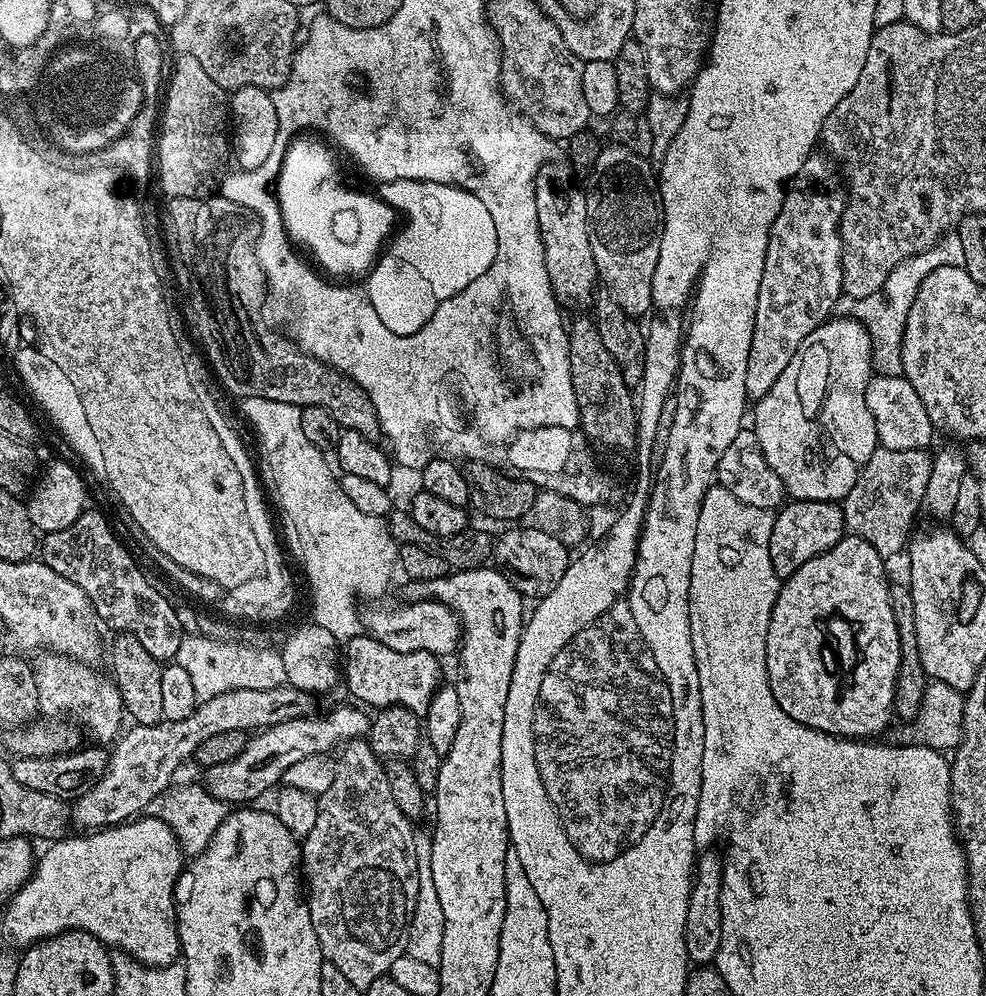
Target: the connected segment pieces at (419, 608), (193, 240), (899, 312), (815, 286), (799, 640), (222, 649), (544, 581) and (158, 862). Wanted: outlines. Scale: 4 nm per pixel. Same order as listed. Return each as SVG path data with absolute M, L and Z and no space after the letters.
M413 600L399 602L393 608L376 608L373 612L365 611L362 624L367 635L374 637L379 644L390 646L390 650L399 652L417 652L426 650L441 658L455 653L460 646L462 621L451 608L438 600Z
M219 194L203 200L171 198L167 203L168 217L164 220L164 228L168 231L168 244L172 247L172 272L176 275L176 284L184 299L184 320L200 339L221 386L233 392L237 398L266 398L286 406L324 408L336 419L341 429L361 432L366 439L379 441L382 433L378 414L367 392L363 392L350 376L341 375L320 360L306 355L287 335L279 336L264 325L260 303L264 298L266 300L266 281L256 257L258 232L253 217L242 206Z
M951 232L941 236L934 247L911 256L910 259L899 263L887 276L886 282L875 292L862 299L851 299L848 304L847 315L856 319L867 331L871 340L871 358L873 373L877 376L900 376L901 370L901 342L905 330L906 317L917 297L918 286L925 280L928 274L942 266L954 266L963 268L965 254L961 236L958 232Z
M813 154L808 156L806 162L802 162L802 170L798 170L796 177L787 185L784 193L784 201L782 202L782 210L777 213L774 218L774 226L768 235L766 258L764 259L764 265L762 266L762 286L758 286L758 310L754 314L754 334L752 335L752 341L750 342L750 358L746 362L746 394L748 395L749 401L758 402L766 394L770 394L770 386L774 386L774 382L778 382L778 377L782 375L782 370L786 370L786 365L790 362L790 358L794 358L798 346L802 346L806 334L810 334L816 327L829 319L829 317L833 315L832 307L834 307L839 300L842 300L844 279L842 278L840 219L844 213L844 207L847 205L848 193L846 191L846 184L842 179L841 173L838 171L837 165L824 154Z
M846 534L830 550L810 558L789 580L783 581L780 585L780 593L774 602L774 610L770 614L770 630L766 634L766 670L768 671L768 681L770 690L782 710L794 718L794 722L802 722L802 726L813 728L819 732L824 732L827 736L837 738L851 738L863 741L870 738L872 734L878 733L886 727L891 720L894 720L894 694L896 693L896 679L898 678L898 666L900 665L900 639L898 638L898 626L894 622L894 610L890 606L890 579L888 572L884 569L885 557L857 536Z
M185 635L182 646L178 646L175 663L180 664L182 670L186 670L186 674L190 674L190 679L194 682L194 690L201 701L214 698L218 694L226 694L230 690L266 690L270 682L280 682L285 679L283 658L276 648L250 647L247 643L224 643L206 637Z
M508 526L504 533L495 537L492 546L492 560L497 569L503 570L512 585L525 598L543 598L562 582L562 574L566 574L570 563L569 549L559 536L545 532L539 526Z
M156 814L141 815L139 818L133 818L131 820L125 820L122 824L114 824L107 828L101 828L99 830L88 830L83 834L76 834L80 836L71 836L71 834L65 835L63 838L49 843L47 845L48 848L44 853L39 853L38 859L35 861L32 876L28 881L18 889L18 891L12 896L12 899L8 901L6 907L3 909L4 912L4 932L9 936L10 939L13 940L14 943L20 944L19 946L31 946L38 943L40 940L49 940L52 936L57 936L58 934L62 934L63 932L69 932L70 930L80 930L82 932L89 932L90 934L94 934L94 938L98 938L101 942L103 942L109 949L115 950L115 948L121 948L119 951L123 953L123 955L132 957L133 960L136 960L140 964L146 965L148 968L166 968L177 963L178 957L180 956L180 939L178 938L178 930L176 929L176 904L174 903L174 893L176 891L176 883L178 882L178 878L180 877L180 873L184 871L186 867L186 855L183 849L180 848L179 840L174 834L174 830L170 828L157 816Z

